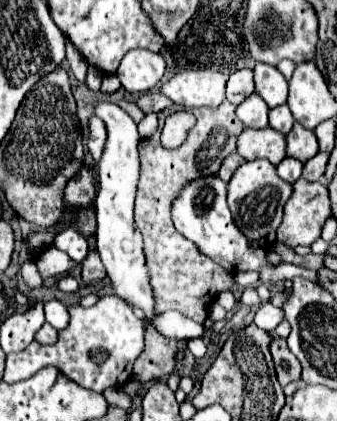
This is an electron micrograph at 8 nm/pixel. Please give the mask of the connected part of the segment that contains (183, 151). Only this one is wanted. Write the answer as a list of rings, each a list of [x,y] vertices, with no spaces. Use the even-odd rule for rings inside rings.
[[[223,101],[217,109],[185,109],[181,105],[171,105],[169,109],[163,109],[159,113],[159,129],[155,135],[151,135],[145,143],[141,139],[139,143],[139,157],[141,157],[141,179],[137,185],[137,199],[135,199],[135,225],[143,235],[143,251],[145,251],[145,265],[149,271],[149,285],[153,289],[155,297],[155,313],[163,313],[169,309],[181,311],[185,317],[203,323],[207,319],[207,311],[211,301],[215,301],[219,291],[231,289],[235,283],[231,275],[221,269],[215,261],[209,257],[201,257],[199,249],[187,241],[181,233],[173,229],[169,205],[173,197],[177,195],[177,189],[185,185],[185,181],[191,181],[193,177],[217,173],[221,161],[235,153],[237,149],[237,137],[243,131],[241,121],[235,115],[235,105],[229,101]],[[175,111],[189,111],[195,115],[197,123],[193,129],[189,129],[187,139],[177,149],[165,149],[159,143],[165,117]]]

